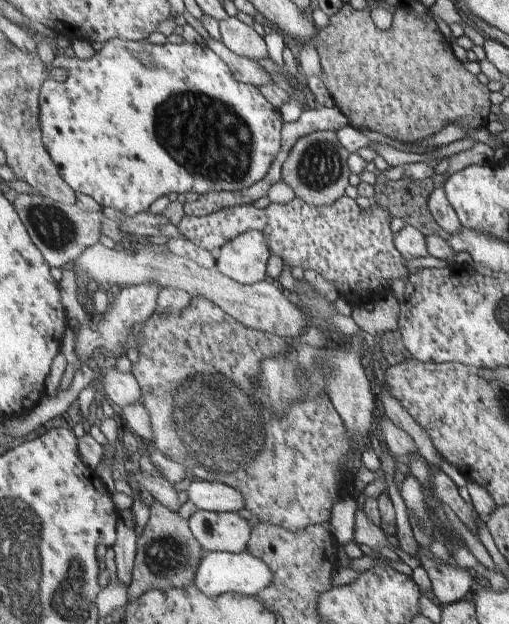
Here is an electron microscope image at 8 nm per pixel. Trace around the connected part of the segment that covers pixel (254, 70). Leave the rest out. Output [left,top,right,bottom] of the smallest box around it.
[204,38,276,87]

